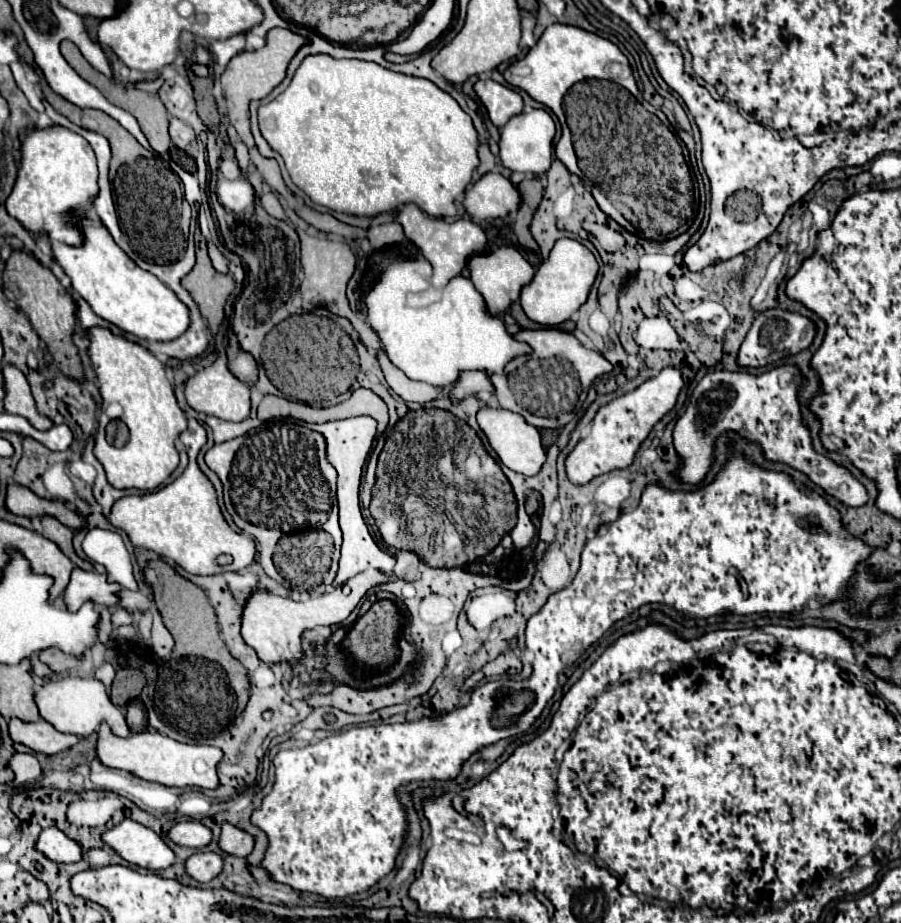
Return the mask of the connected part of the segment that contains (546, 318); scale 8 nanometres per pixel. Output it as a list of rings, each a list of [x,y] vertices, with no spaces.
[[[561,238],[555,242],[551,256],[541,264],[533,280],[521,288],[521,306],[529,320],[541,326],[559,326],[569,320],[587,300],[589,290],[599,274],[599,264],[589,248],[571,238]]]

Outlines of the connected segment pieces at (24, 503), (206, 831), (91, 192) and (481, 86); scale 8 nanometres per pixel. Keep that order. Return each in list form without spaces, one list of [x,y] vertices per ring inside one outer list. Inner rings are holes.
[[[11,484],[7,488],[5,504],[7,504],[9,512],[13,512],[17,516],[33,518],[33,516],[45,516],[45,514],[49,514],[49,516],[57,518],[61,524],[65,524],[65,526],[69,526],[73,530],[79,530],[83,526],[83,520],[73,510],[69,510],[63,502],[39,498],[37,494],[33,494],[25,486]]]
[[[179,822],[169,830],[169,836],[175,844],[189,848],[205,848],[213,840],[213,830],[203,822]]]
[[[61,126],[33,130],[21,146],[19,178],[7,198],[7,212],[31,234],[53,236],[63,244],[81,246],[83,232],[79,222],[89,216],[91,204],[99,194],[97,176],[95,152],[83,136]]]
[[[479,80],[475,84],[475,92],[479,96],[479,100],[483,102],[483,106],[487,108],[487,114],[491,118],[491,122],[501,128],[505,126],[505,122],[517,114],[521,114],[523,110],[523,98],[503,86],[503,84],[497,84],[493,80]]]

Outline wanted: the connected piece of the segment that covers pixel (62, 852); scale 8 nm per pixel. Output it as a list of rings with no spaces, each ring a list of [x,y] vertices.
[[[55,826],[41,832],[35,848],[53,862],[79,862],[83,856],[81,844]]]

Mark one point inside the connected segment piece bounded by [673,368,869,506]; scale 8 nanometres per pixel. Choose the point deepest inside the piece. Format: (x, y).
(723, 400)

